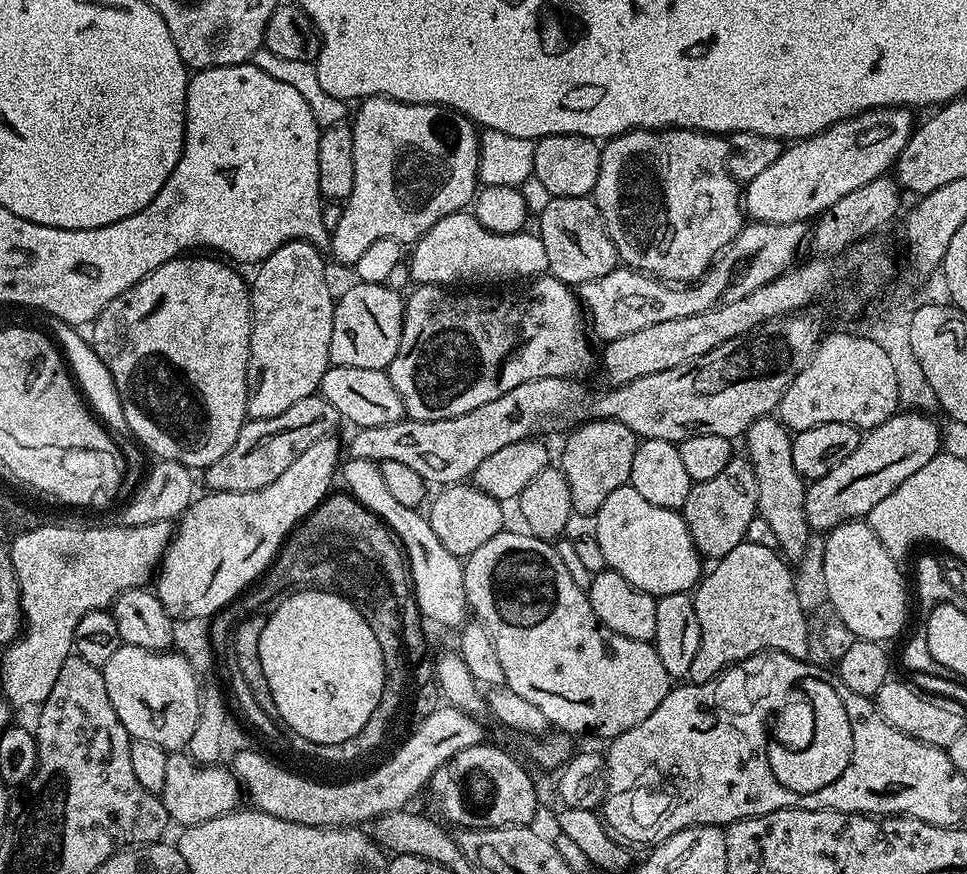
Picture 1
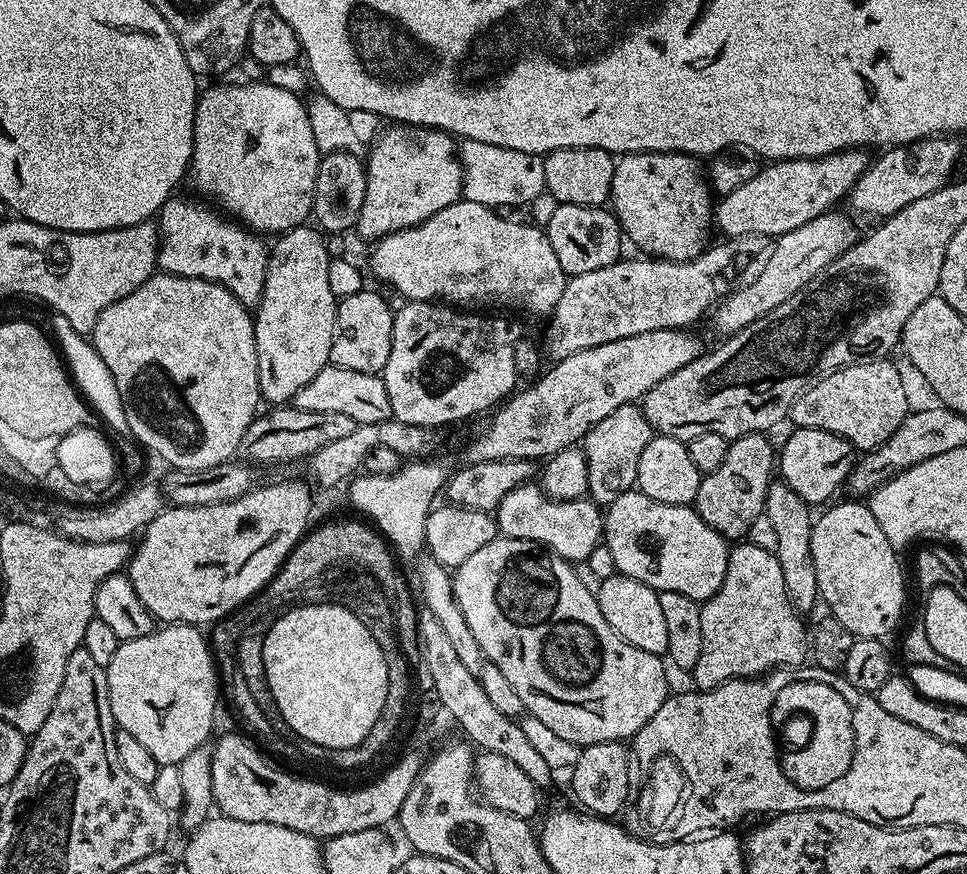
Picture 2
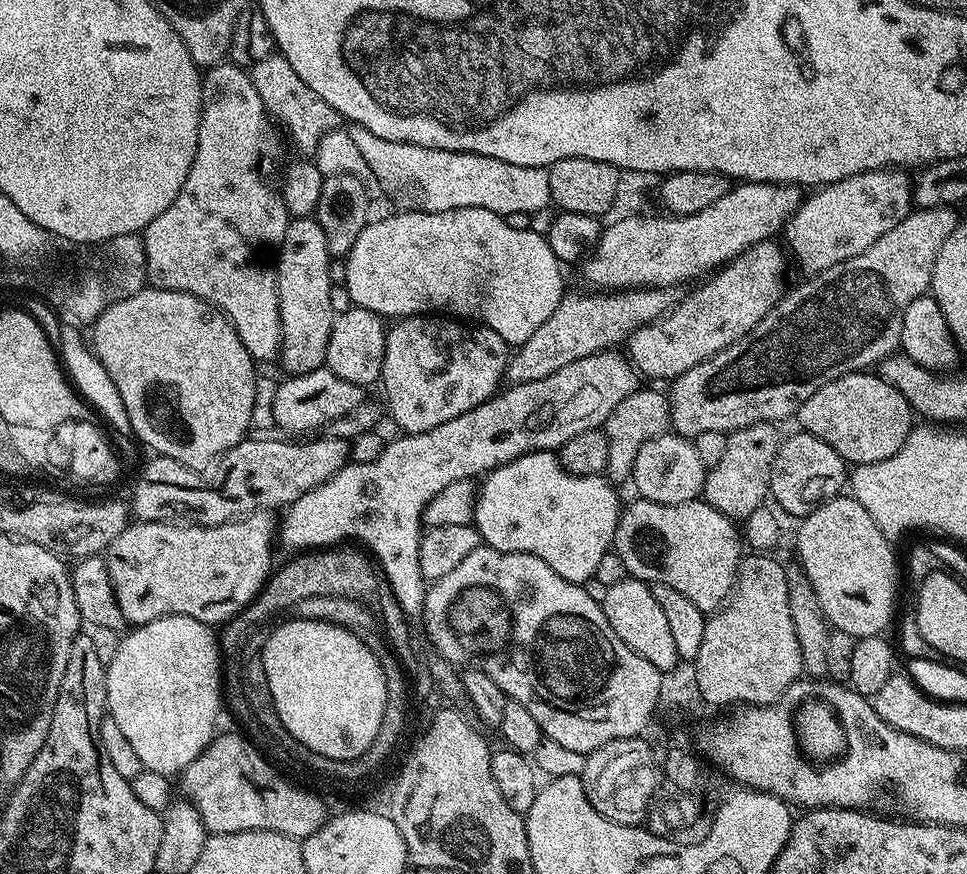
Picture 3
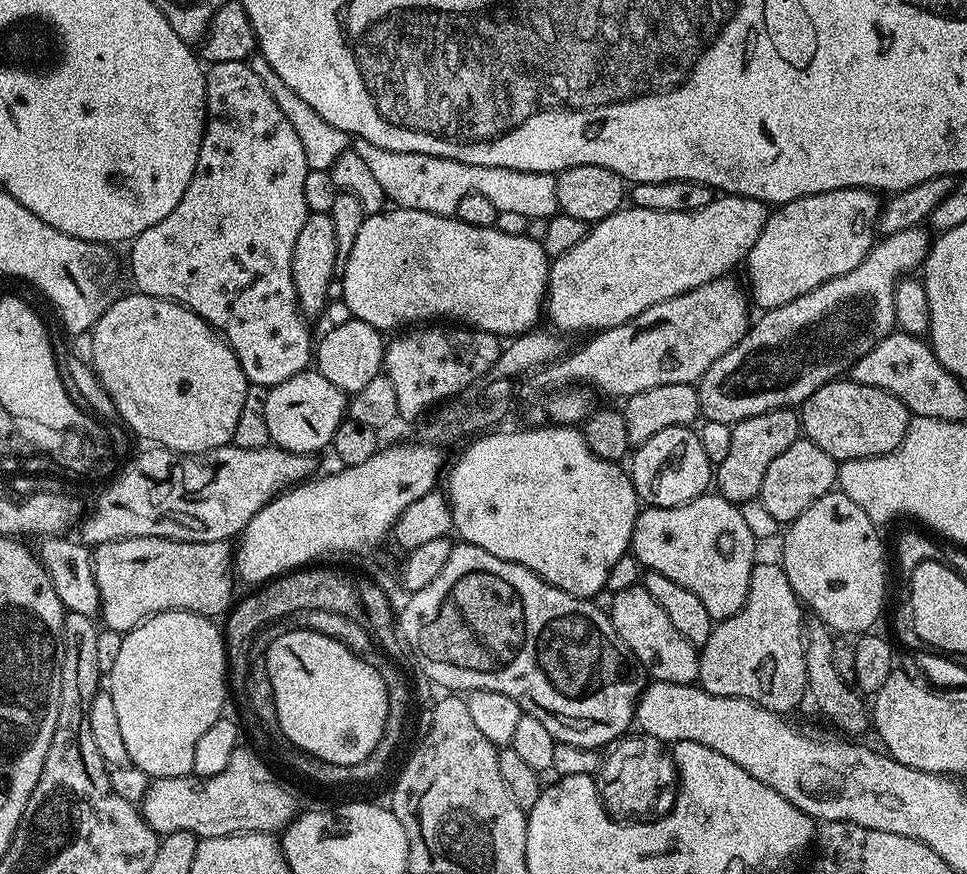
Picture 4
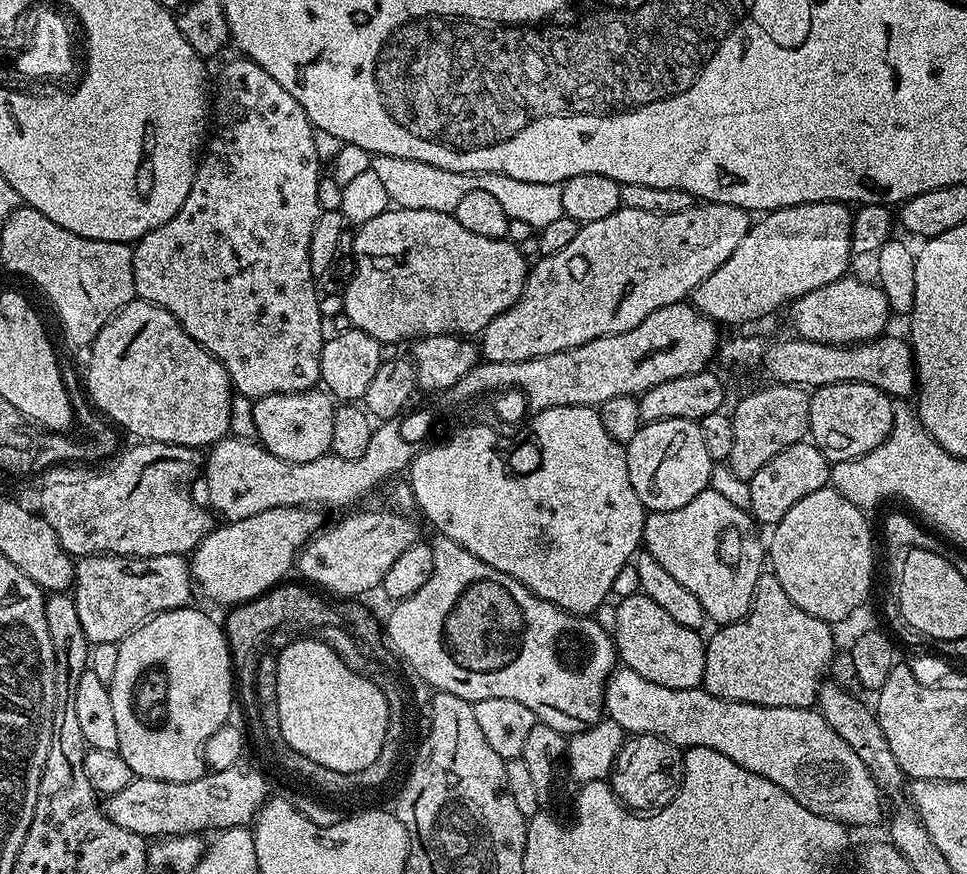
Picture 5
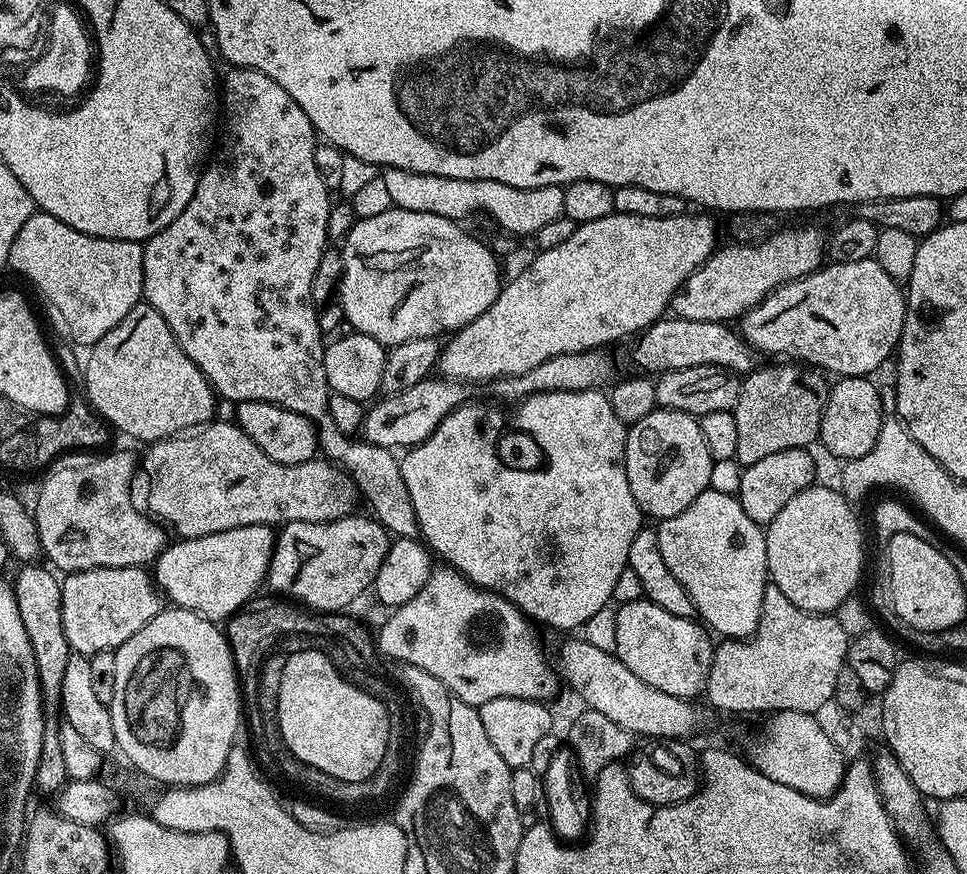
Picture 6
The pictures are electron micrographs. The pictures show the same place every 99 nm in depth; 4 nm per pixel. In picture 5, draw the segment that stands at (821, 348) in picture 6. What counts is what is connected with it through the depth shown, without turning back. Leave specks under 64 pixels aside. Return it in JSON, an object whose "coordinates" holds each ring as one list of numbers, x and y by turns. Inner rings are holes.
{"coordinates":[[845,274,841,280,830,282,830,286,822,286,818,290,810,290,802,298,792,301,792,324,796,327,795,335,805,340,822,342,823,344,863,344,865,340,874,340,885,335,890,317,890,309,886,302,886,294,875,283,867,284,864,280,855,280,852,274]]}

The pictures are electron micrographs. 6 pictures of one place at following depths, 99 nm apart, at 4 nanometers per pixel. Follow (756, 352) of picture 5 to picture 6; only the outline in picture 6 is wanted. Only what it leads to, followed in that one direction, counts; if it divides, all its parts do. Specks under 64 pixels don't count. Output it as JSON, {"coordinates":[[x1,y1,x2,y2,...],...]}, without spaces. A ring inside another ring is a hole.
{"coordinates":[[661,318,635,337,632,360,644,374,663,374,682,370,690,366,714,366,733,374,747,374,753,371,752,345,744,341,739,331,732,332,724,322,690,322,679,318]]}

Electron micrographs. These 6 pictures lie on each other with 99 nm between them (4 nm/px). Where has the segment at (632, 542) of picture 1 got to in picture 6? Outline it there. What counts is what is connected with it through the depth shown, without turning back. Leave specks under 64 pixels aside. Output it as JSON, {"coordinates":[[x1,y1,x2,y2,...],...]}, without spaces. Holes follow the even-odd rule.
{"coordinates":[[711,490,698,494,682,514,674,514,674,518,666,518,655,525,658,534,658,550,662,550,662,558,666,566,670,566,670,574,686,586,686,594,696,607,696,616,713,633,721,632,724,638,747,638,755,632,762,614,762,594,770,582,768,575,768,559,766,558,765,529,755,524,742,510,739,499,730,494,718,494]]}

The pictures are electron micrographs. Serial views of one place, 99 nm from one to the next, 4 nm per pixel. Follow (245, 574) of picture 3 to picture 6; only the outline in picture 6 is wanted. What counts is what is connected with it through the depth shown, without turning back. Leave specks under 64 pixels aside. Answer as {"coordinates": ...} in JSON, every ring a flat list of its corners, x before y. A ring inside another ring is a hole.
{"coordinates":[[147,567,139,568,91,568,85,572,70,572,63,577,62,630,66,630,66,642,73,653,92,656,96,652,110,652,122,646,126,638,134,638,150,618,162,611,162,593,154,583,154,576]]}

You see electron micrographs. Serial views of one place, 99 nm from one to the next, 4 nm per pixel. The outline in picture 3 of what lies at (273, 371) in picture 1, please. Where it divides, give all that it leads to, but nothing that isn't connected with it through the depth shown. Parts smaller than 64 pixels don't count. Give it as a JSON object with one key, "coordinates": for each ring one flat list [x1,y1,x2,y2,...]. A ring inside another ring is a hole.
{"coordinates":[[302,216,293,219,286,230,284,241,278,245,278,253,279,252,280,257,277,258,276,264,274,263,276,285,278,286,278,298,280,299,280,354,278,357,278,364,281,364,286,370,285,373,288,374,309,372,324,364,324,359,326,358,326,346,330,342,330,330,332,329,332,321,334,319,334,313,330,306,330,290,332,284,330,278,327,277,327,266,330,257,328,254,328,247,326,246,326,234,322,234,322,226,318,226,318,222,312,216]]}

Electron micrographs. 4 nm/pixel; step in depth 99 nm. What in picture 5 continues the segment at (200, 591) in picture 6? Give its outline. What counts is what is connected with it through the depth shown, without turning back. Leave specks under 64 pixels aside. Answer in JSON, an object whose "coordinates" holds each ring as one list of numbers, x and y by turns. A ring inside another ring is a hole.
{"coordinates":[[315,507,310,508,275,508,274,510,262,510,262,514,254,514,250,518,224,522,213,527,205,536,204,541,191,553,190,571,192,579,212,600,220,604,235,606,243,604,246,600,252,600,255,596,261,596,269,588,275,588,285,579,288,571,293,571,296,557,300,555,300,549,321,531,321,513]]}

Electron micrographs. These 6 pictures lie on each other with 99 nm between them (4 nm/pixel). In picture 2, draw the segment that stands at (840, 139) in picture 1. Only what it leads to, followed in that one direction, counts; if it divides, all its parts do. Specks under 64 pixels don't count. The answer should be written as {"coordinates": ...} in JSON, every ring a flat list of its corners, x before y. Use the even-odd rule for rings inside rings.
{"coordinates":[[847,148,844,152,819,156,813,160,777,160,765,163,760,172,754,174,754,178,750,178,750,182,746,182,746,186,738,186,738,190,726,194,715,205,715,227,717,229,720,227,724,231,723,235,728,238,734,236,775,238,786,234,790,230,798,230,798,226,806,226,806,222,818,218,833,206,839,205,836,203,847,197,869,163,869,153,858,148]]}

